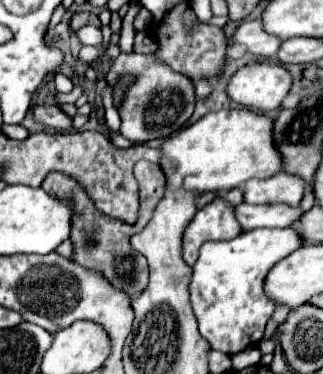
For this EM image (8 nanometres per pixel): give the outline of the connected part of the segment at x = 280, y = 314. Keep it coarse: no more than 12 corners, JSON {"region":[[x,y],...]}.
{"region":[[279,306],[267,322],[263,340],[273,336],[275,328],[287,320],[289,308]]}

